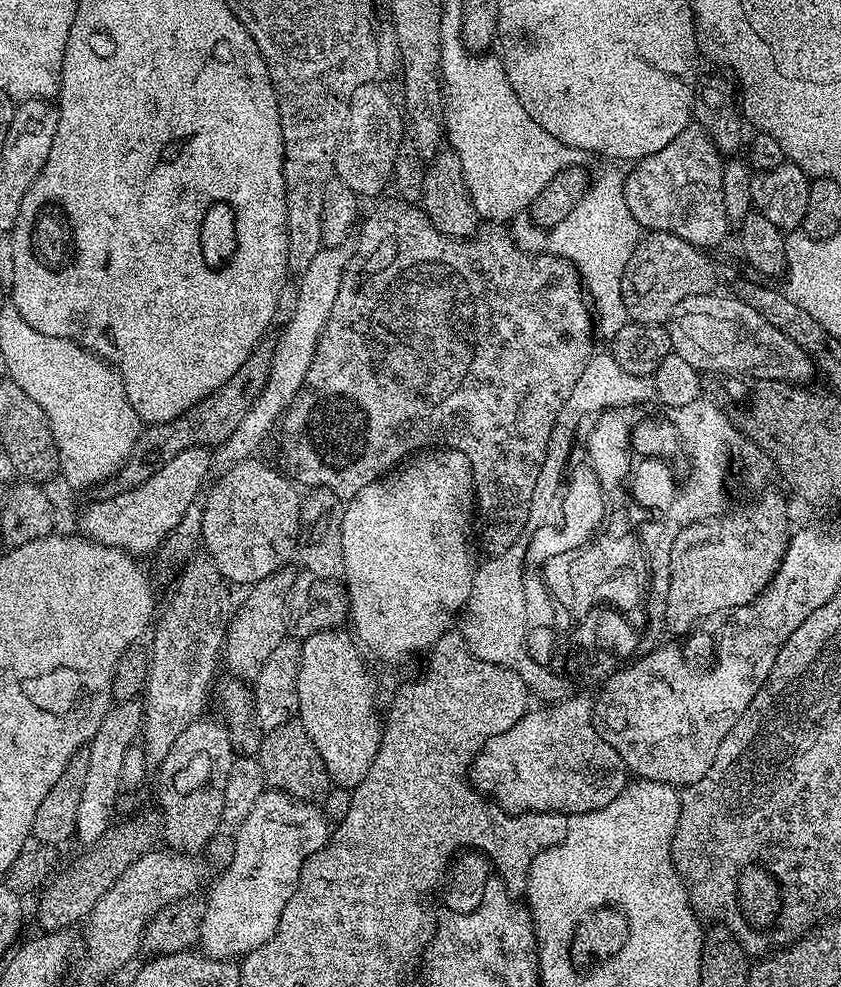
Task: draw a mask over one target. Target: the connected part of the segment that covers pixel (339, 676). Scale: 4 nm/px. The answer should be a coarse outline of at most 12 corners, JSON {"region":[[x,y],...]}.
{"region":[[353,635],[301,641],[298,719],[331,783],[364,781],[383,732]]}

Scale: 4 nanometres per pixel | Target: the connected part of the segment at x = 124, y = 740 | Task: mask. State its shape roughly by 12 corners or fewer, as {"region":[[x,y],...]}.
{"region":[[139,699],[113,703],[86,746],[75,839],[113,827],[122,758],[144,723]]}

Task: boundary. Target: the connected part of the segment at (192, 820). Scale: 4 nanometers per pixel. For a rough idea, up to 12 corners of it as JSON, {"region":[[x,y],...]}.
{"region":[[219,719],[178,734],[155,769],[169,849],[221,831],[234,745]]}

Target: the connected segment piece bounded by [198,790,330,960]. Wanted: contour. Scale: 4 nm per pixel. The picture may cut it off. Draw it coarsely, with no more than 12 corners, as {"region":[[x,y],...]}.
{"region":[[265,790],[206,896],[216,960],[274,938],[330,835],[315,803]]}

